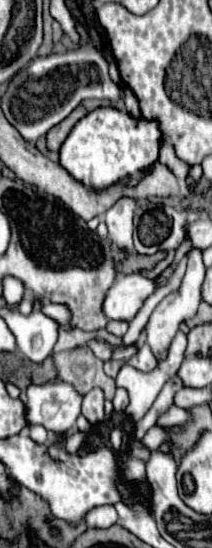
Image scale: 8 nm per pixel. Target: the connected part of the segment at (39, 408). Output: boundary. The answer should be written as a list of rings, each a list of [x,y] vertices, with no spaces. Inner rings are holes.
[[[63,381],[32,384],[27,387],[26,396],[27,427],[43,425],[55,433],[66,432],[75,425],[81,413],[81,395]]]

